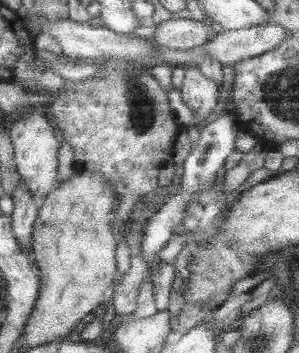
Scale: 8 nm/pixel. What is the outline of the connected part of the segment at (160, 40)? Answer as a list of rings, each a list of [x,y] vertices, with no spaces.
[[[174,19],[156,24],[152,43],[156,47],[190,50],[206,44],[213,38],[213,30],[206,21]]]

